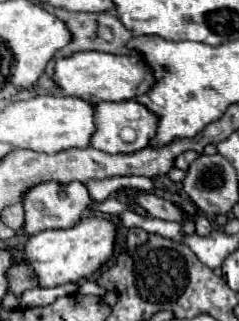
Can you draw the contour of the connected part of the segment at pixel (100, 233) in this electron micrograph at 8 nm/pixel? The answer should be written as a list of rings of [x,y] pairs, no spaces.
[[[89,216],[67,230],[43,230],[31,236],[23,248],[23,260],[37,274],[41,288],[51,288],[67,282],[91,278],[103,264],[113,258],[117,226],[111,220]]]

